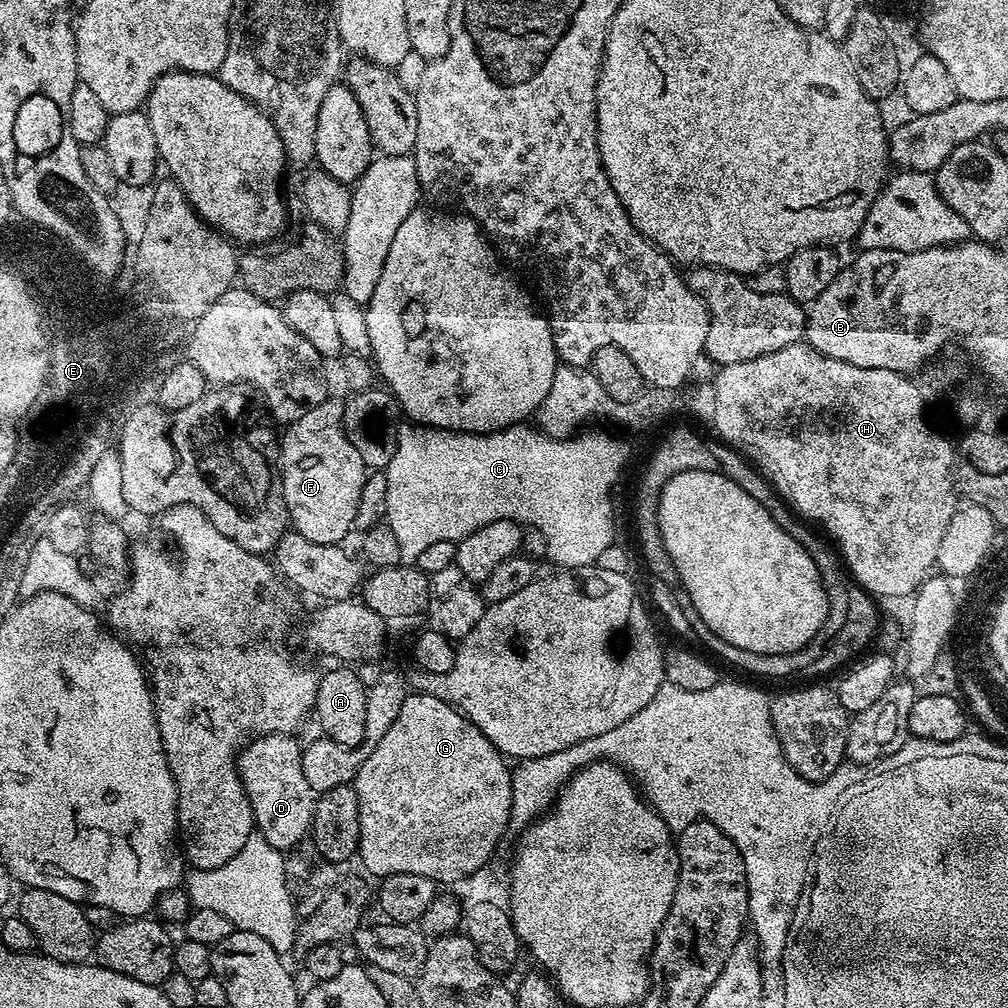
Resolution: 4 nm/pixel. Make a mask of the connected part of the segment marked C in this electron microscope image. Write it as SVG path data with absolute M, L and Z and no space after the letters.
M408 422L397 431L392 457L386 469L388 477L388 491L386 506L388 515L386 523L390 530L394 530L394 538L398 538L400 547L400 559L404 562L414 562L426 546L431 546L434 542L446 542L455 540L457 542L469 536L474 530L486 526L490 522L499 520L514 520L521 526L529 529L537 528L542 539L548 543L548 556L556 564L561 564L564 570L584 570L595 565L596 559L606 547L610 546L616 539L616 520L612 517L612 487L620 480L620 471L624 468L624 463L628 460L628 444L624 440L619 440L616 436L611 436L608 432L586 432L573 434L568 439L548 436L539 427L527 428L527 423L521 422L513 424L510 428L499 428L496 432L450 432L446 428L429 428L426 424Z

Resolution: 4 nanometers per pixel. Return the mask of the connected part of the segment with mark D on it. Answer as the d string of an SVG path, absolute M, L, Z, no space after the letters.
M271 732L269 736L259 736L256 740L251 740L242 749L238 757L238 767L240 769L240 781L250 798L252 807L252 818L255 831L260 832L271 846L277 848L281 853L287 853L293 849L300 841L309 835L312 827L312 810L314 807L314 793L310 783L306 782L306 777L302 770L302 744L296 741L297 737L292 734L282 732Z

